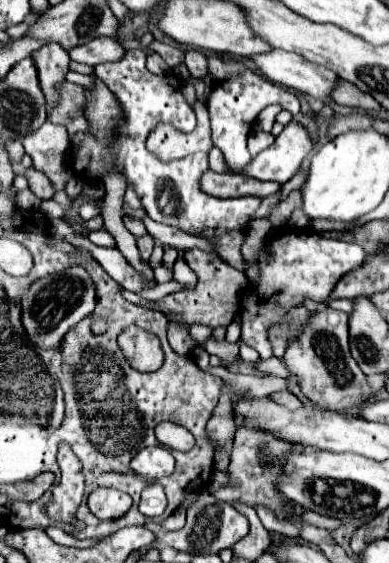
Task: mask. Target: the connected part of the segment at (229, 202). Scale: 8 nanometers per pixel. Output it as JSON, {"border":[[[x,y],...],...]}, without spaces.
{"border":[[[131,49],[121,61],[97,65],[99,79],[111,89],[117,97],[123,113],[119,125],[109,141],[99,141],[85,117],[83,109],[69,113],[67,117],[67,131],[69,131],[69,145],[71,145],[71,166],[75,173],[85,172],[88,178],[103,179],[109,167],[115,167],[131,185],[141,199],[143,209],[147,215],[165,225],[175,225],[191,235],[201,235],[215,241],[219,255],[231,267],[245,271],[247,263],[241,257],[241,243],[243,243],[243,229],[249,223],[249,215],[261,203],[259,197],[239,197],[239,199],[217,199],[205,195],[201,189],[201,177],[209,171],[209,159],[205,153],[193,153],[185,159],[177,159],[165,163],[157,159],[145,147],[147,135],[155,129],[157,123],[171,123],[179,131],[193,131],[195,129],[195,111],[185,101],[181,93],[181,79],[173,73],[169,75],[155,75],[145,67],[147,53],[143,49]]]}

